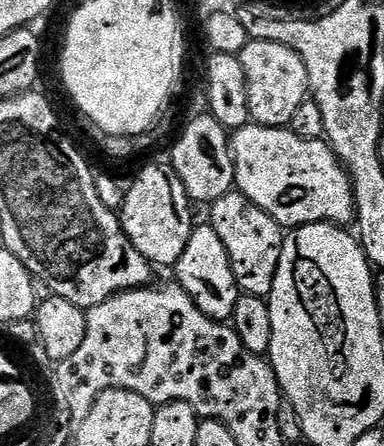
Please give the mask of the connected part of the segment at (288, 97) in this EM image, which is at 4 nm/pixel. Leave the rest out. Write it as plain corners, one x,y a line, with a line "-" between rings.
249,39
242,53
242,63
248,76
249,117
267,128
285,127
291,121
294,110
302,106
310,92
302,58
281,44

